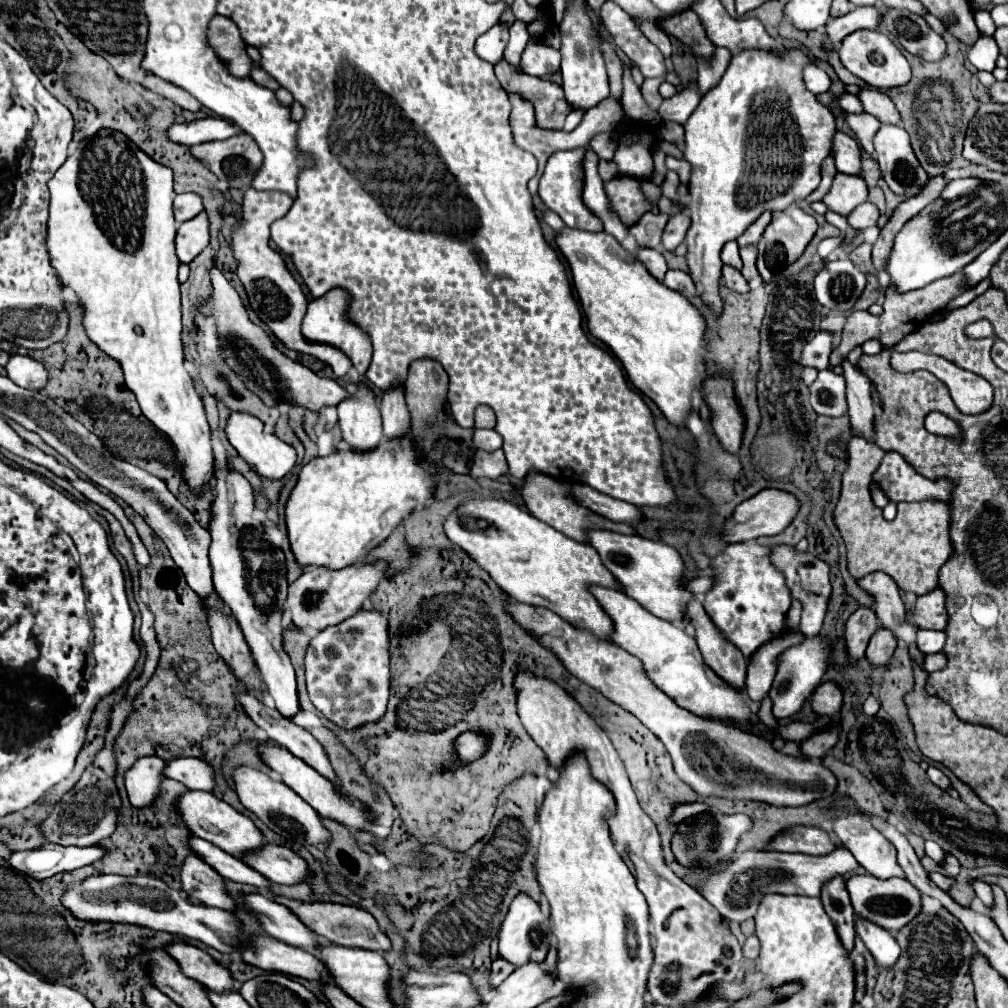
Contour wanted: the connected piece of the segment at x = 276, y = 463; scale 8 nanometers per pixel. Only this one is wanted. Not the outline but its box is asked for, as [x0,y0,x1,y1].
[225,410,297,480]

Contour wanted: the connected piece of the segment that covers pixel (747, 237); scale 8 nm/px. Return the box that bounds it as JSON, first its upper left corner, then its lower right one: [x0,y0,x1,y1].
[737,212,771,246]

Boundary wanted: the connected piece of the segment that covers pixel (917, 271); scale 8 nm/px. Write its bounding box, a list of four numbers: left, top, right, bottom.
[885,178,989,294]

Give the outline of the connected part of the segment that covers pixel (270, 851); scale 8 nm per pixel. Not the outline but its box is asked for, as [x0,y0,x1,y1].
[239,844,309,886]

